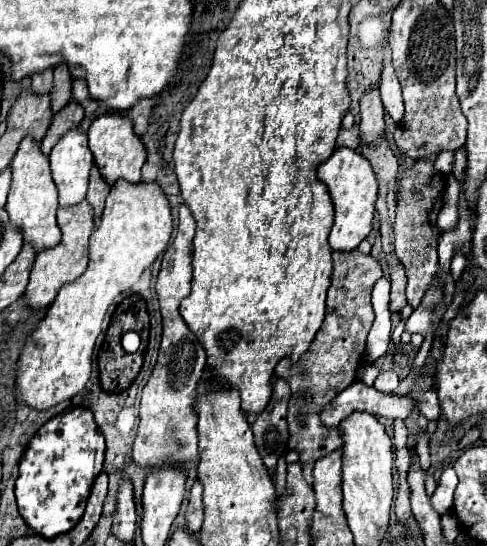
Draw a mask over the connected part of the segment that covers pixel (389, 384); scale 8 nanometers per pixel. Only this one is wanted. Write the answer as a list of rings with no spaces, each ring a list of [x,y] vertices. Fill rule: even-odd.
[[[380,372],[380,376],[376,378],[376,382],[374,382],[374,388],[376,390],[380,390],[380,392],[394,392],[396,390],[396,386],[398,386],[398,374],[396,372]]]

